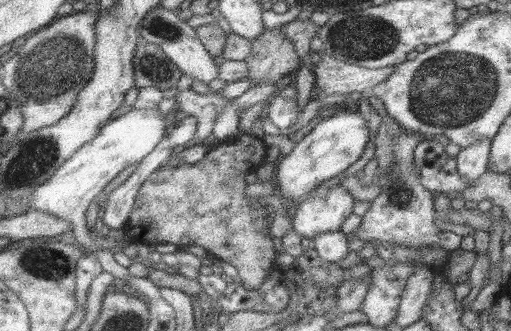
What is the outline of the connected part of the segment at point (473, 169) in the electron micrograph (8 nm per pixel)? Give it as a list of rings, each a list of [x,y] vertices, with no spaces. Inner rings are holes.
[[[480,138],[456,154],[456,171],[463,181],[474,182],[482,173],[486,172],[490,140],[490,138]]]

